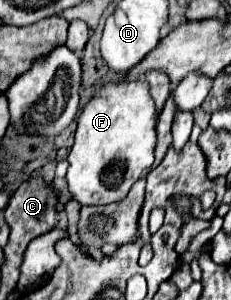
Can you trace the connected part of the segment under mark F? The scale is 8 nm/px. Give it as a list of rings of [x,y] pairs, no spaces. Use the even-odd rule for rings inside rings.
[[[144,80],[106,84],[80,112],[74,146],[68,154],[68,188],[80,204],[112,204],[124,200],[132,184],[154,162],[156,110]]]

